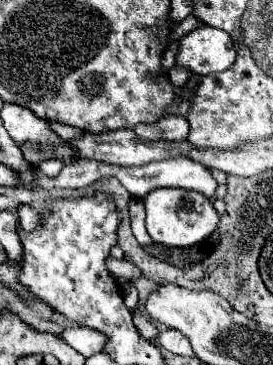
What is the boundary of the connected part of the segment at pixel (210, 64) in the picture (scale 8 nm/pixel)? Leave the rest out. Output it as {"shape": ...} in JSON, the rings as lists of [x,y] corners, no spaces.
{"shape":[[[201,25],[183,35],[175,55],[175,65],[189,69],[193,75],[209,75],[225,71],[235,61],[235,47],[231,37],[215,27]]]}

